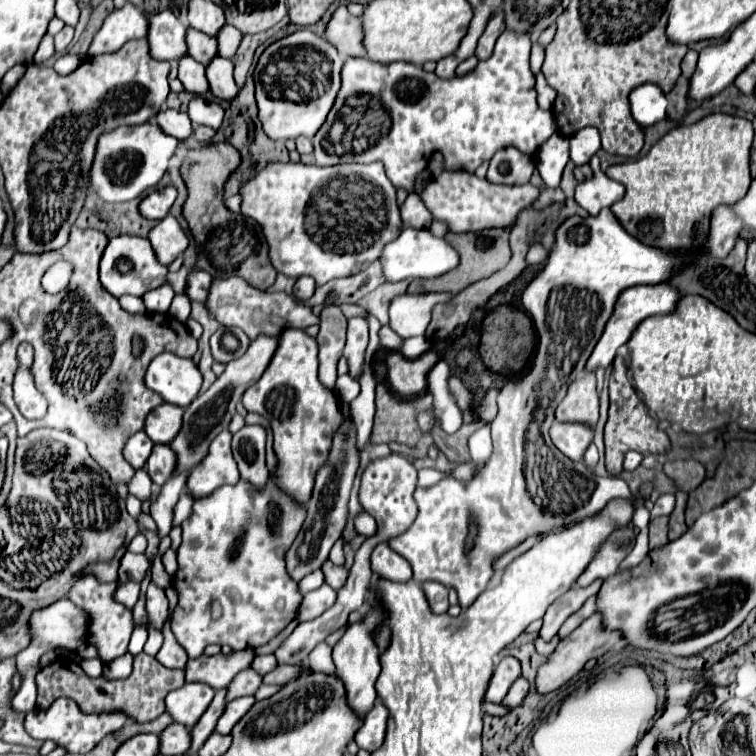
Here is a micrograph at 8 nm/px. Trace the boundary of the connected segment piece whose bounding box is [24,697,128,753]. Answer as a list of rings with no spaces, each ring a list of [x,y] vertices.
[[[60,697],[56,699],[47,710],[35,708],[29,712],[24,720],[26,732],[34,739],[52,739],[58,745],[64,745],[70,753],[84,753],[94,749],[94,745],[100,743],[104,735],[110,731],[118,731],[128,721],[128,715],[124,711],[108,711],[108,713],[84,713],[74,699]]]

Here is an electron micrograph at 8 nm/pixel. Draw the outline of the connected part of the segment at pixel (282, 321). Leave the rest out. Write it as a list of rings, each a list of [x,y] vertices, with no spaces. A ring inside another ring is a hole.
[[[214,277],[204,305],[220,325],[238,325],[250,339],[256,339],[258,335],[280,335],[286,327],[306,329],[308,325],[318,323],[318,317],[310,311],[310,307],[298,303],[292,295],[280,291],[262,291],[246,283],[242,277]]]

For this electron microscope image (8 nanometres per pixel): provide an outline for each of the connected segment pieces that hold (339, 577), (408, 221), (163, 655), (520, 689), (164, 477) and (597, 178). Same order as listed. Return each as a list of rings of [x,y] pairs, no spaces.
[[[330,559],[324,561],[322,565],[322,573],[324,573],[324,581],[334,589],[338,591],[342,587],[342,583],[346,583],[346,575],[348,575],[348,569],[346,567],[340,567],[340,565],[334,565]]]
[[[409,194],[404,205],[400,207],[400,217],[404,227],[414,227],[414,229],[424,229],[430,227],[430,211],[422,205],[422,200],[416,194]]]
[[[164,627],[162,629],[164,633],[164,645],[160,647],[160,651],[154,655],[164,667],[170,667],[170,669],[182,669],[186,667],[186,651],[182,651],[182,647],[178,645],[178,641],[174,639],[170,627]]]
[[[520,677],[520,679],[514,681],[512,689],[508,691],[508,695],[506,695],[506,699],[504,699],[502,703],[504,703],[504,705],[510,705],[510,707],[518,707],[518,705],[522,705],[522,701],[526,699],[528,691],[530,691],[530,683],[528,683],[524,677]]]
[[[154,445],[146,465],[152,483],[164,485],[174,473],[174,451],[170,451],[168,445]]]
[[[597,155],[590,159],[590,165],[592,165],[594,175],[592,175],[592,179],[578,183],[574,199],[590,215],[596,215],[602,207],[610,207],[612,203],[622,199],[624,185],[606,177],[606,173],[600,169],[600,160]]]

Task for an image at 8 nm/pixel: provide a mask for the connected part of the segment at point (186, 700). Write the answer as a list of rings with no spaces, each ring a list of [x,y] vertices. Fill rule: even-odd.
[[[184,683],[180,689],[166,695],[166,711],[176,723],[192,729],[202,713],[208,709],[214,697],[214,689],[202,683]]]

